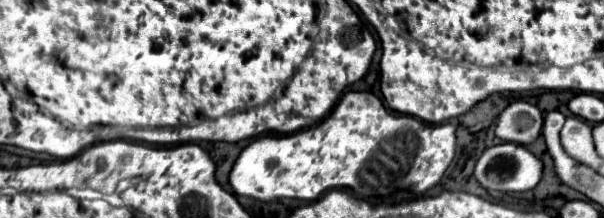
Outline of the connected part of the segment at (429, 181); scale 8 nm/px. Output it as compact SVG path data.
M346 93L334 111L314 127L282 135L262 137L250 143L230 171L234 193L258 201L278 197L316 199L322 191L352 189L362 197L392 193L394 187L422 195L442 179L454 159L454 125L426 125L410 115L390 113L374 93Z

